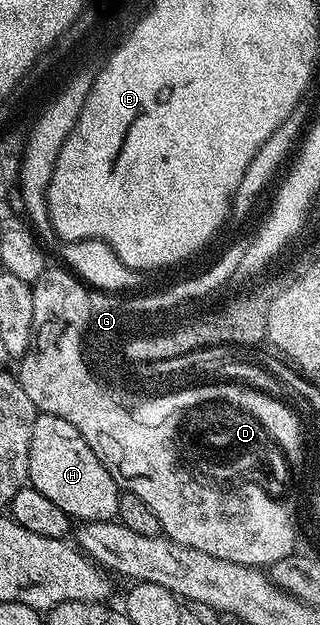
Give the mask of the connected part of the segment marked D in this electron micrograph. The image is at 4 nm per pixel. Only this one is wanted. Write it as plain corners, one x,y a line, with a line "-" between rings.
47,267
46,273
32,285
34,341
21,357
19,364
22,365
16,368
24,394
32,398
39,413
47,412
64,418
64,422
72,422
108,474
112,474
119,489
141,498
152,514
160,518
161,535
180,546
204,550
204,554
224,558
224,562
263,570
280,562
280,558
295,555
294,539
297,536
299,539
300,528
298,524
290,526
293,520
289,519
287,501
295,493
294,480
286,473
286,464
300,460
304,428
294,428
294,420
290,420
286,408
278,408
278,404
270,404
270,400
262,400
262,396
238,392
238,388
208,388
198,393
170,396
167,400
154,400
154,404
142,404
140,418
126,412
126,408
118,408
106,392
98,392
98,384
90,381
86,368
82,368
82,360
78,360
78,328
82,328
82,320
86,320
86,296
82,296
82,281
65,267
57,267

